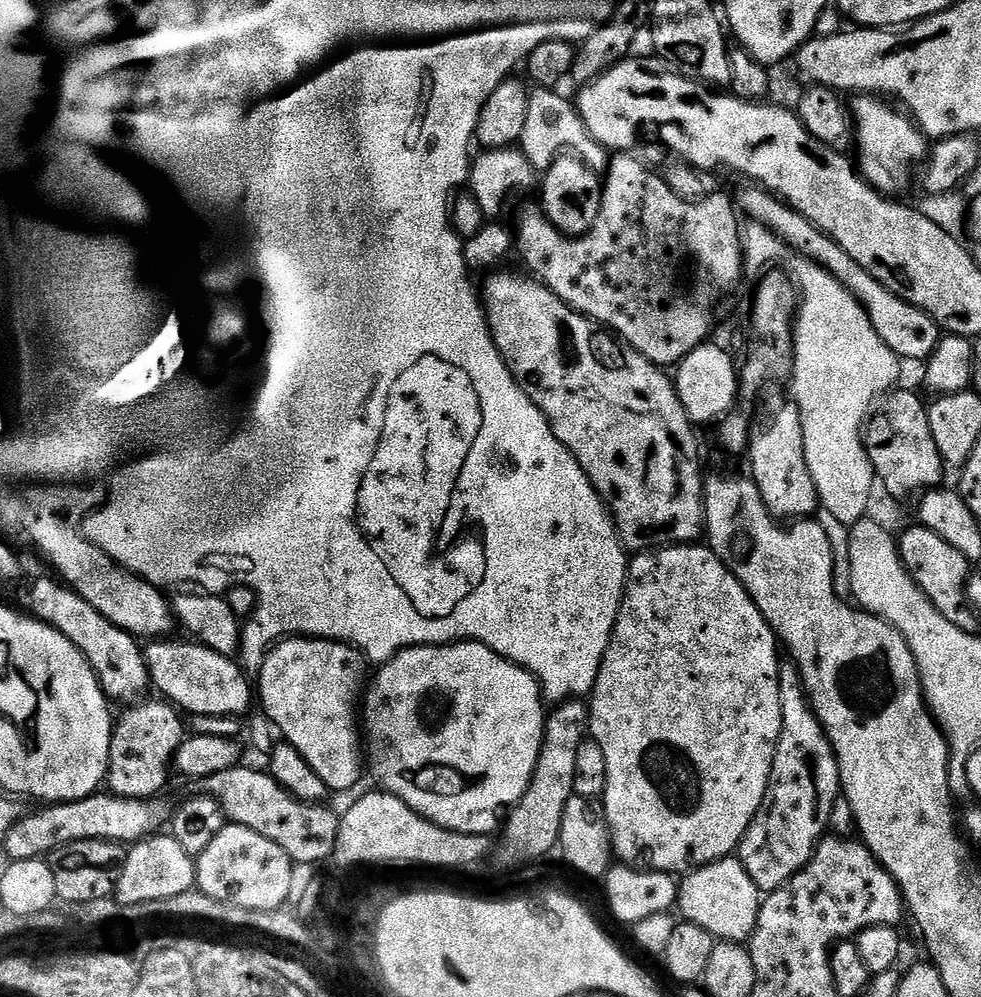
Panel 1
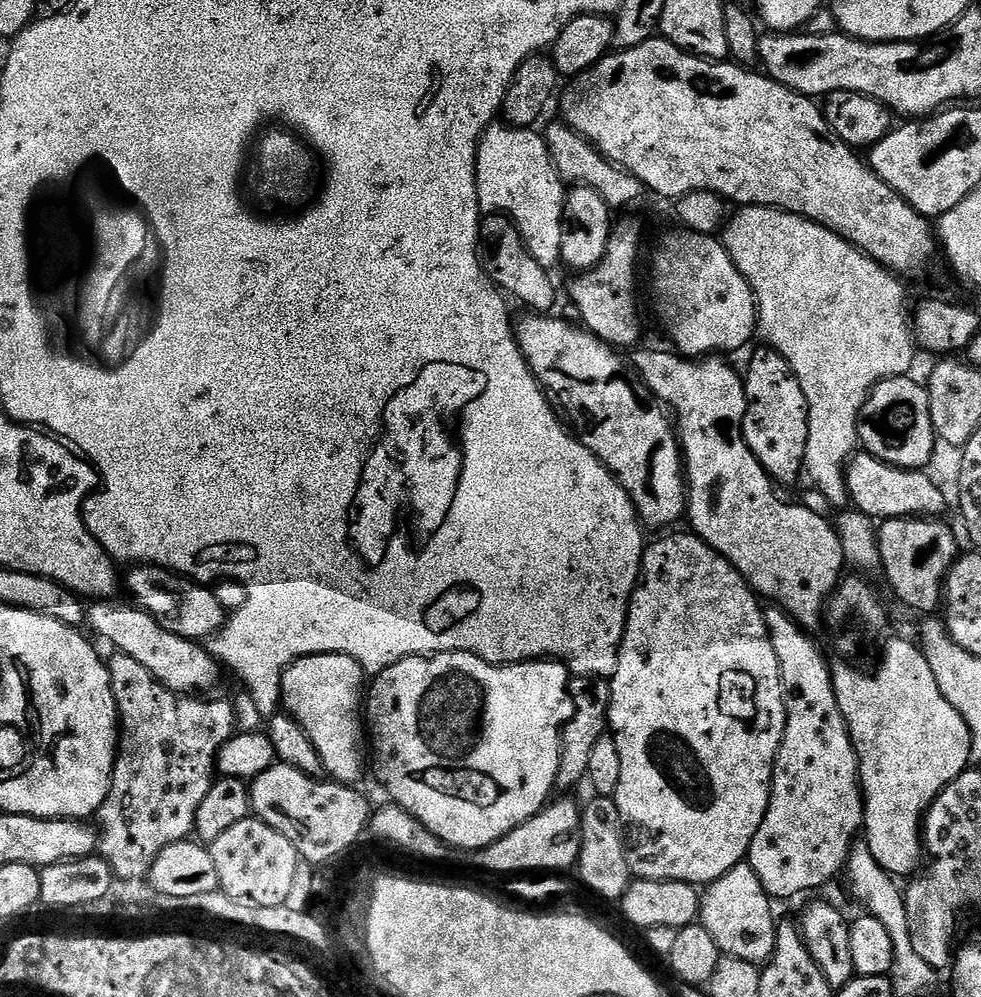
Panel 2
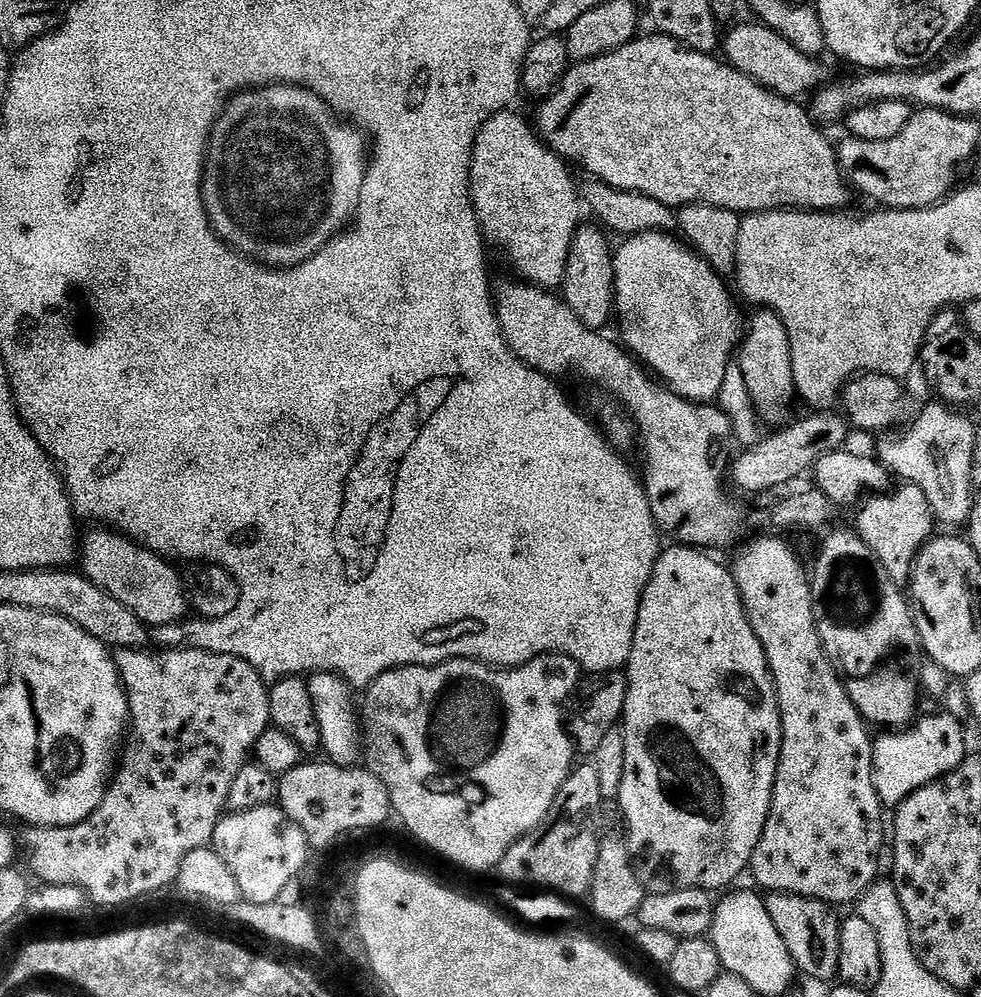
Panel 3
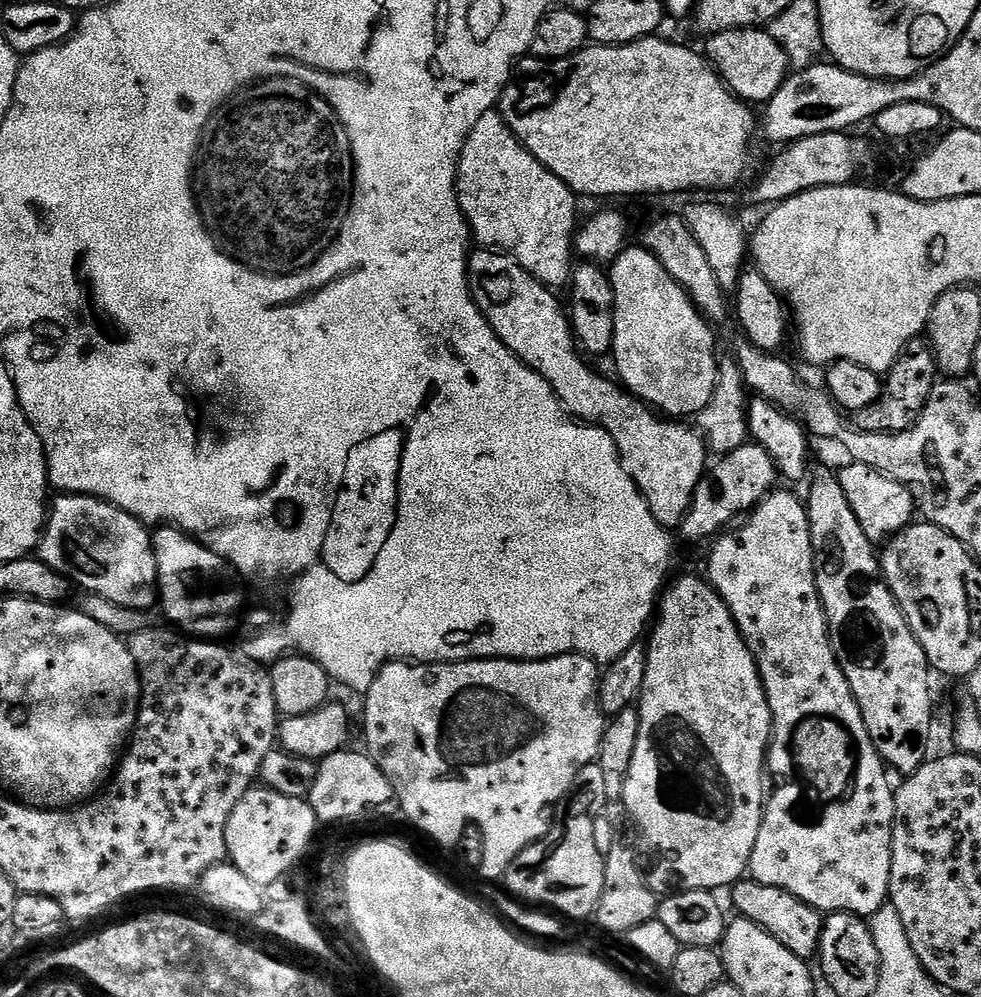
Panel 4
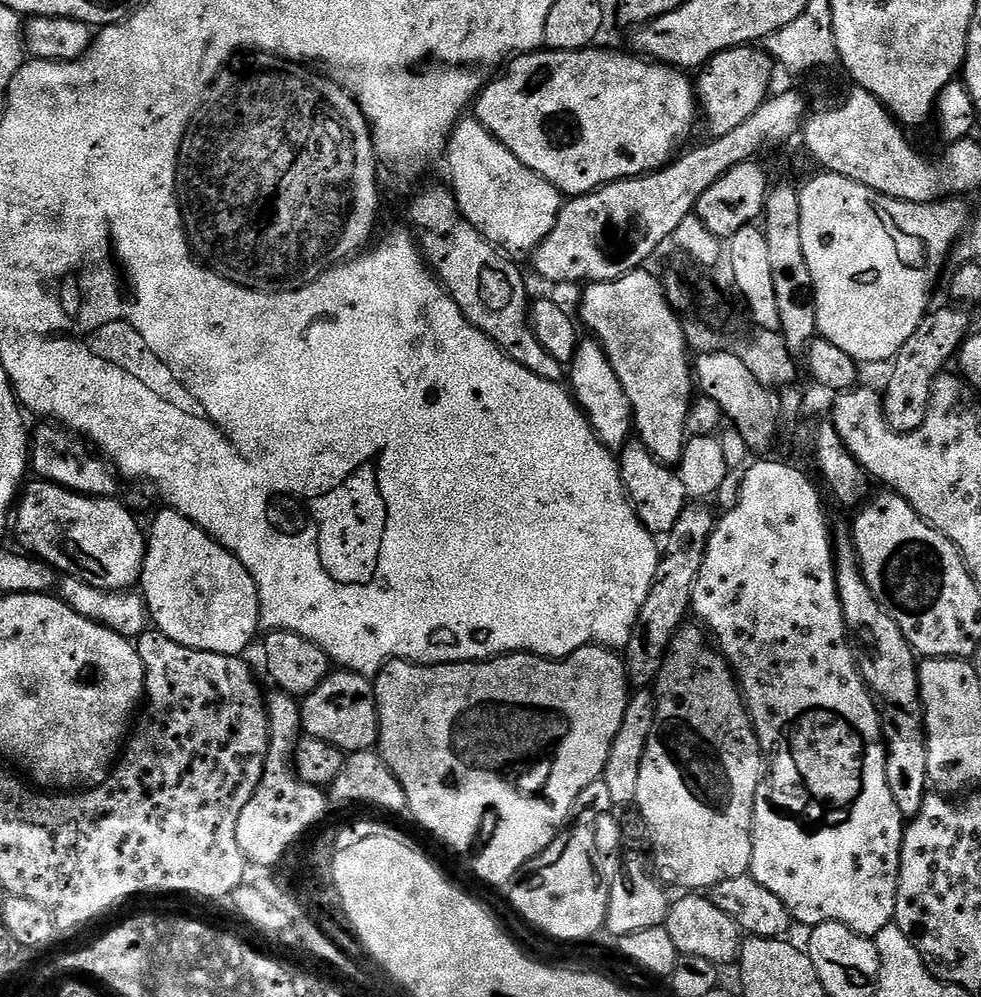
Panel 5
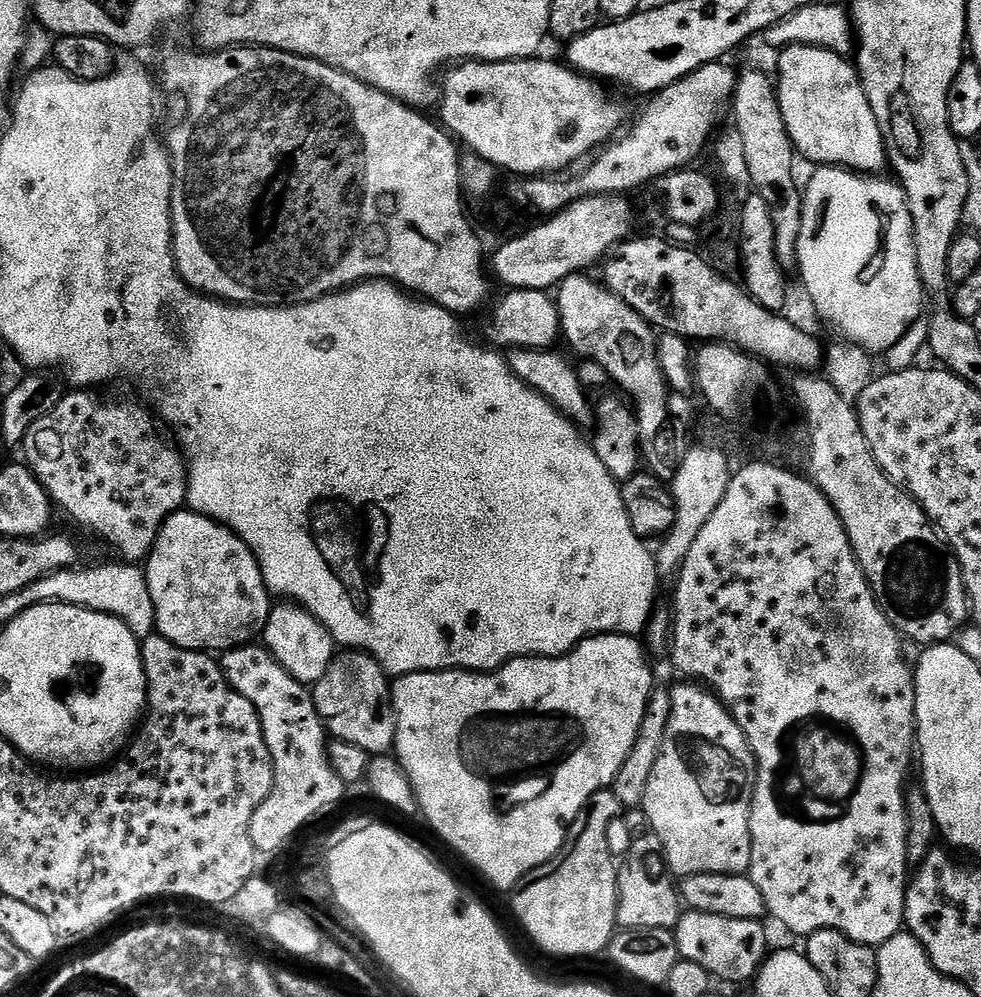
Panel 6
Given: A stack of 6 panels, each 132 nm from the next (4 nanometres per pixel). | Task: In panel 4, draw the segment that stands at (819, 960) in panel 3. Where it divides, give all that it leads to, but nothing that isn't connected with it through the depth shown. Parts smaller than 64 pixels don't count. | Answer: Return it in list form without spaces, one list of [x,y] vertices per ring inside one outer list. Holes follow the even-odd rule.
[[[751,878],[737,880],[731,885],[731,892],[732,904],[736,907],[735,915],[754,922],[759,928],[778,938],[778,942],[782,942],[782,946],[786,946],[790,954],[798,954],[798,958],[808,962],[811,961],[811,956],[813,959],[819,953],[824,925],[824,916],[819,908],[810,907],[778,886],[766,886]]]

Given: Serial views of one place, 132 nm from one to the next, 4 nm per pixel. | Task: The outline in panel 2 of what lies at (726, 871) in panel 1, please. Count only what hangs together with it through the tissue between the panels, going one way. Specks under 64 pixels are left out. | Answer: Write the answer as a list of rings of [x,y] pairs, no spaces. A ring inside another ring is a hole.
[[[747,864],[730,869],[722,878],[703,889],[700,897],[698,923],[714,938],[724,956],[742,958],[757,966],[767,964],[776,941],[777,917],[772,917],[772,904],[768,892],[762,886],[758,874]]]

